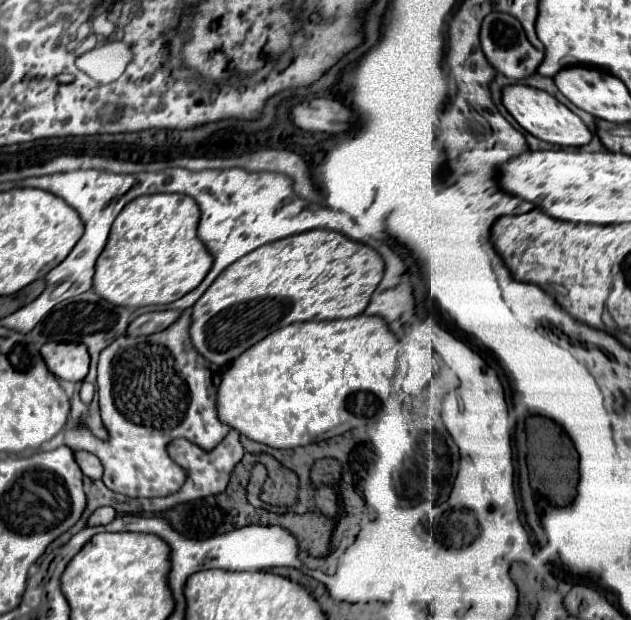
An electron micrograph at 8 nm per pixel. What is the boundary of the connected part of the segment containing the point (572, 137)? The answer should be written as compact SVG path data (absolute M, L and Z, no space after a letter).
M509 84L503 88L503 106L527 132L537 136L539 140L559 146L583 146L591 140L591 132L583 124L583 120L545 90L527 84Z

